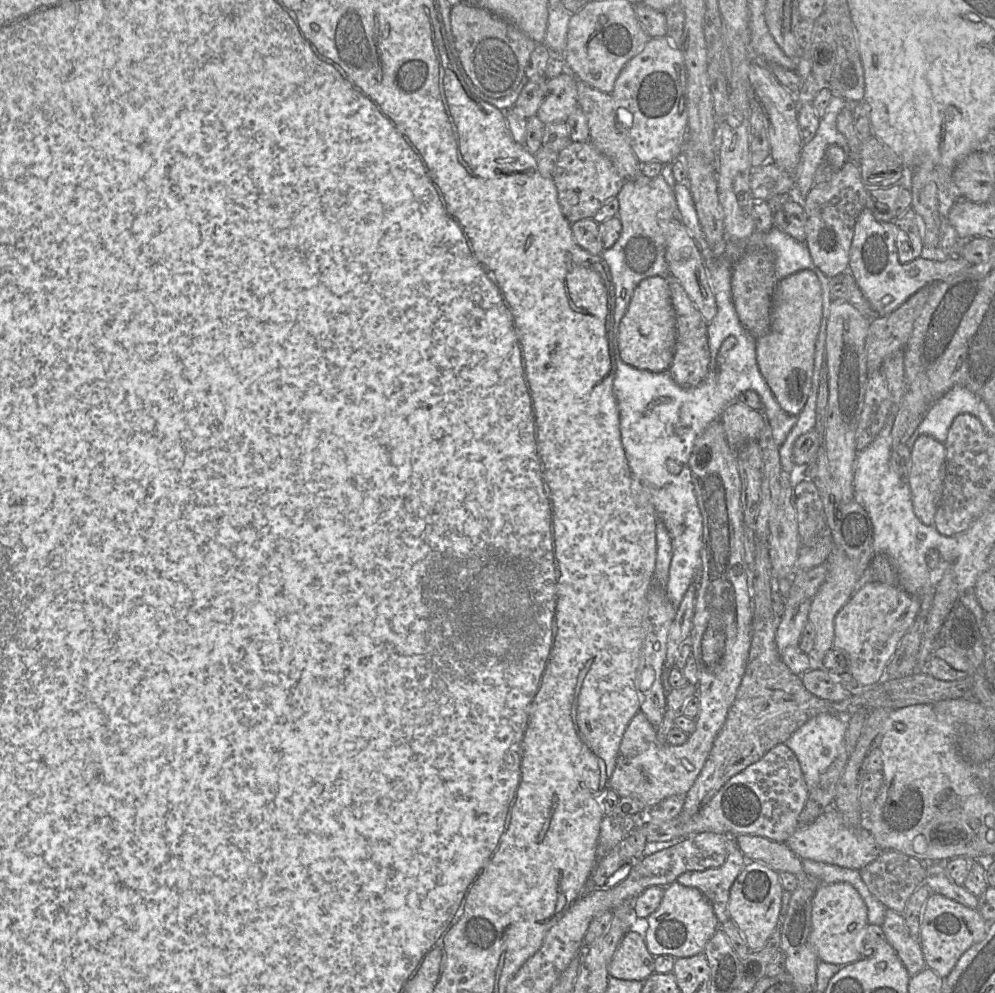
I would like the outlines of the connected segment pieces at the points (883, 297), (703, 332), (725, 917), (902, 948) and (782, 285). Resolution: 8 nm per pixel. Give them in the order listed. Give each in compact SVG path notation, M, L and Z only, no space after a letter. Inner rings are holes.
M867 208L857 218L852 239L848 271L854 277L871 307L880 316L885 316L905 303L912 295L932 282L944 280L972 265L960 257L926 259L918 257L901 263L895 244L893 222L880 222Z
M670 275L666 279L668 281L671 303L676 318L675 351L667 372L680 387L691 389L699 386L709 371L708 323L692 302L681 283Z
M737 848L728 854L721 866L704 871L685 872L678 876L676 882L698 889L708 899L718 922L722 924L730 920L730 889L746 863L747 859Z
M886 909L881 925L883 936L892 946L911 977L920 973L926 962L918 941L911 935L903 915Z
M802 270L780 280L773 296L769 331L757 340L757 363L781 407L798 416L811 392L822 291L814 272Z

